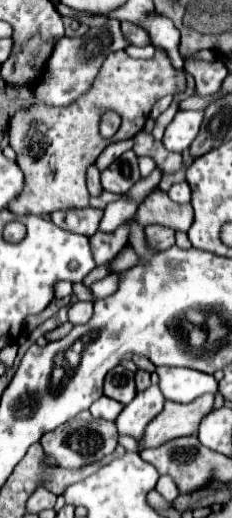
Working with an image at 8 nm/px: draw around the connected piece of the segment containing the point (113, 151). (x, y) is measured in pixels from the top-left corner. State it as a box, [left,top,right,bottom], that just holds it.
[97,139,135,171]

